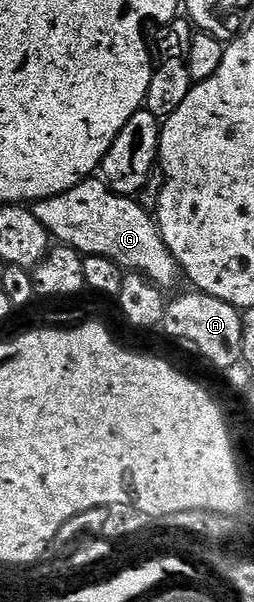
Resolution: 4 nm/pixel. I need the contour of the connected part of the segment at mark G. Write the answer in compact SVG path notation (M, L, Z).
M104 180L79 183L71 187L71 191L63 191L63 195L36 202L32 211L50 238L77 249L82 255L106 257L122 269L142 273L162 287L175 284L179 278L177 261L167 243L163 243L154 214L144 209L140 200L114 193Z

